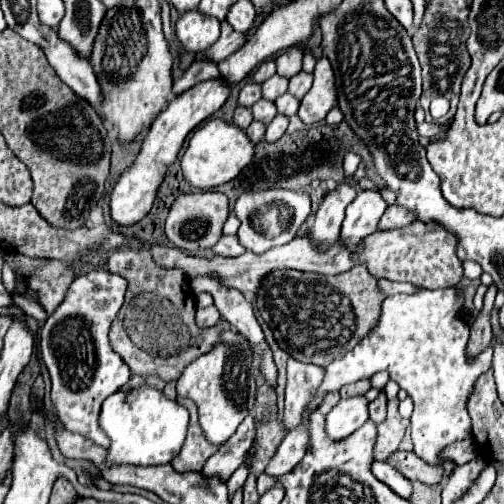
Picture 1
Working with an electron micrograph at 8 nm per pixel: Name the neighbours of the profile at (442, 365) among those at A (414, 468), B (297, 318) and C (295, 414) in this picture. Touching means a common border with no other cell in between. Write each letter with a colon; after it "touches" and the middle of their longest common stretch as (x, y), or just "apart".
A: touches (429, 464)
B: touches (364, 336)
C: touches (317, 391)

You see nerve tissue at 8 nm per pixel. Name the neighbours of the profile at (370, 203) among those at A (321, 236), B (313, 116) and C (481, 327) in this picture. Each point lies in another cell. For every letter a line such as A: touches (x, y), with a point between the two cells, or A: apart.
A: touches (344, 213)
B: apart
C: apart

